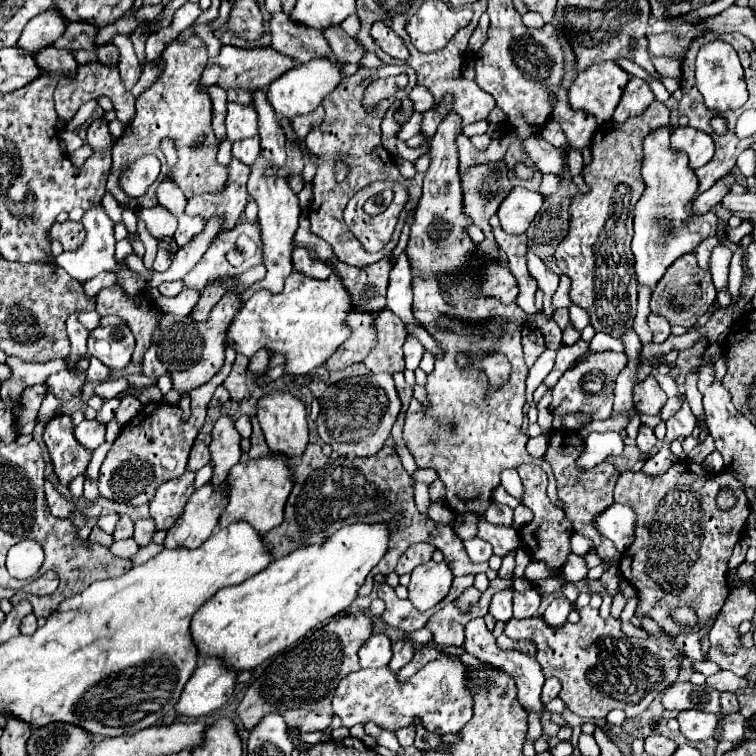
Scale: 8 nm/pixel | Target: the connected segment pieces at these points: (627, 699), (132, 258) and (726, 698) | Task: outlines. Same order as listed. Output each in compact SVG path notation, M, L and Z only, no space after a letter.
M574 603L572 610L577 610L580 620L577 624L565 622L563 626L553 628L551 624L545 622L543 616L533 616L525 620L511 618L505 622L505 634L515 640L531 640L537 644L537 662L541 664L543 676L545 678L559 678L561 682L561 698L565 700L567 708L583 718L605 718L609 710L621 708L629 718L639 716L665 688L669 688L671 682L677 680L679 676L679 664L677 656L681 654L679 646L671 642L671 638L655 638L649 636L647 640L643 638L631 638L621 630L621 620L607 618L603 620L599 616L599 610L593 610L590 606L578 608Z
M131 254L126 258L126 264L131 270L143 274L147 281L151 280L151 276L153 276L153 273L155 272L154 270L147 270L142 262L142 258L135 254Z
M722 692L720 695L720 706L723 715L739 712L739 702L736 696L730 692Z

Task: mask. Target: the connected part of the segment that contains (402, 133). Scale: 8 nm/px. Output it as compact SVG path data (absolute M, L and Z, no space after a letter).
M415 112L409 122L401 126L397 137L406 142L408 139L418 134L421 130L422 118L423 113Z

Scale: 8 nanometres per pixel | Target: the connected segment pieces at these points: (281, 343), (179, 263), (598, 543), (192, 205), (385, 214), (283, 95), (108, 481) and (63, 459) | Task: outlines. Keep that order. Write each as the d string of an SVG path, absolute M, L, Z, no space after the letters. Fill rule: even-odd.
M295 270L285 280L281 294L259 290L243 304L227 330L225 342L249 358L259 348L269 348L273 354L283 354L287 358L287 374L307 374L327 362L351 336L353 330L345 324L351 310L353 300L337 272L331 272L325 280L317 280Z
M223 216L207 218L205 228L197 236L193 236L185 246L179 246L179 250L173 256L173 262L171 262L169 270L165 270L163 274L155 274L149 284L153 288L157 288L161 282L167 282L167 280L183 280L187 276L187 272L201 260L205 250L215 240L215 236L221 232L223 222L225 222Z
M553 430L551 438L549 438L549 448L547 448L543 458L553 468L553 474L555 474L555 480L557 480L557 488L559 488L559 498L565 502L565 514L571 520L573 530L593 542L595 552L599 554L599 558L603 560L605 566L613 566L613 564L619 564L621 554L611 544L611 540L607 540L607 538L599 536L599 532L595 532L595 528L591 526L591 520L593 520L595 514L603 512L603 508L613 504L613 486L615 486L615 480L619 478L619 472L609 462L597 464L595 468L591 468L587 472L579 470L575 466L575 458L581 454L581 450L583 450L583 442L579 440L575 430Z
M231 156L231 162L227 164L227 170L229 170L229 176L227 176L223 192L201 194L201 196L191 198L185 206L185 214L188 216L201 214L201 216L207 218L211 214L219 212L219 214L227 216L227 228L233 228L239 222L239 218L243 214L243 208L249 200L247 180L249 180L251 168L243 162L239 162L235 156Z
M371 182L369 186L359 190L349 200L349 204L345 208L345 222L347 222L349 230L361 240L361 244L365 246L367 252L377 252L389 242L393 228L397 224L399 212L407 200L409 200L409 194L403 184L399 184L399 182ZM385 188L391 188L395 192L391 204L377 216L367 214L363 210L363 204L367 202L367 198L375 196L375 192L385 190Z
M319 56L315 60L309 60L307 64L295 66L289 72L285 72L281 78L277 78L269 88L267 88L267 98L271 102L271 106L275 108L275 112L279 116L287 116L289 120L297 114L309 114L313 112L323 100L325 96L329 96L341 82L343 82L343 62L341 60L333 60L327 56Z
M226 347L221 370L201 388L191 390L191 416L187 420L183 420L183 410L179 406L171 406L167 402L151 402L143 406L139 416L135 416L129 424L123 426L121 434L113 442L101 466L101 476L99 476L101 496L129 506L143 506L153 500L159 484L171 478L179 478L187 470L189 450L199 430L203 428L211 396L217 390L217 386L223 384L223 380L229 376L235 358L235 350Z
M63 414L63 416L55 416L55 420L51 420L51 424L47 424L43 432L43 440L47 444L55 476L59 484L65 486L71 484L77 476L85 474L87 464L93 456L93 450L77 442L73 428L75 424L71 416Z

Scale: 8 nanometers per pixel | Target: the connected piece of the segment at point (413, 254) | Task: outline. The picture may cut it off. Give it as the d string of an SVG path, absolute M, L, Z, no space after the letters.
M449 112L439 124L435 136L431 136L429 140L427 154L431 156L431 164L425 172L423 196L417 204L415 222L411 226L411 240L407 246L413 276L437 270L451 272L451 268L467 264L467 256L471 256L471 248L475 248L473 240L463 232L463 226L469 224L469 220L467 216L463 216L463 196L459 184L459 154L457 154L459 134L461 134L461 118L455 112Z

